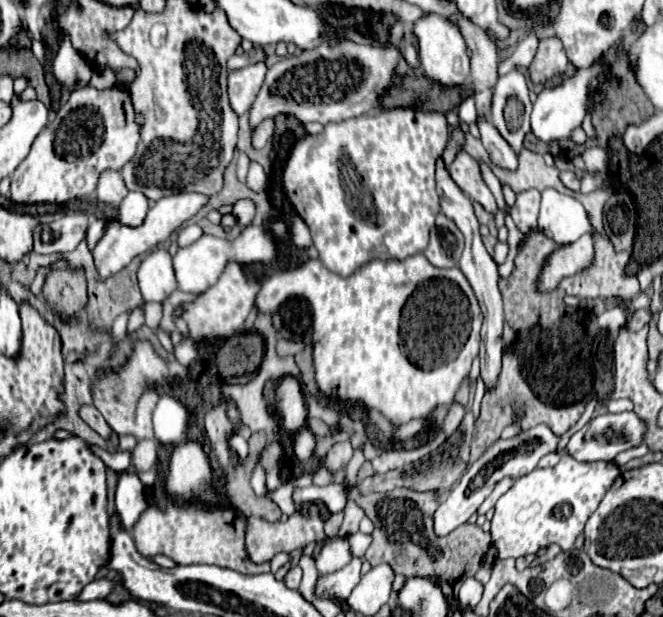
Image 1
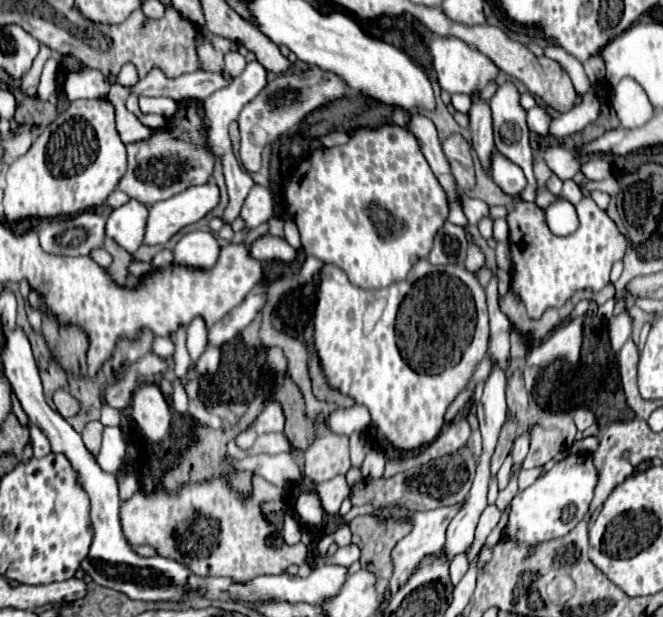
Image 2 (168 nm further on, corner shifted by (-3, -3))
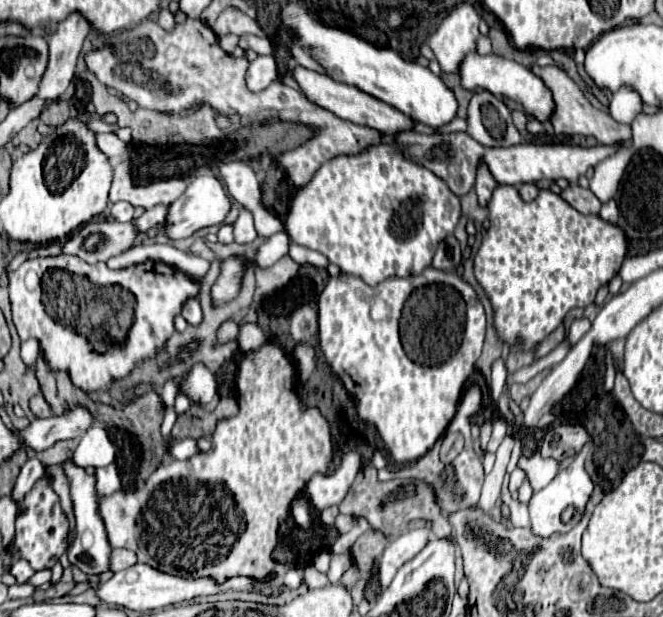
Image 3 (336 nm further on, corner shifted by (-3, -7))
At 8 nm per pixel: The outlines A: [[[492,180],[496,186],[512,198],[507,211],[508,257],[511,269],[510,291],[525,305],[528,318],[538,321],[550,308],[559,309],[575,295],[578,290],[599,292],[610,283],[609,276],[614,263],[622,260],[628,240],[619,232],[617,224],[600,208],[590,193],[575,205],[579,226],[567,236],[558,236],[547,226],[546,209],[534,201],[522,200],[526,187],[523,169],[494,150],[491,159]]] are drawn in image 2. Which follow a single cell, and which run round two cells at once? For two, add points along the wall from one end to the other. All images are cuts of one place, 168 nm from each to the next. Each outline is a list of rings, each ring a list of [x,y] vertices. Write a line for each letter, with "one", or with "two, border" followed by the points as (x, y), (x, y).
A: one

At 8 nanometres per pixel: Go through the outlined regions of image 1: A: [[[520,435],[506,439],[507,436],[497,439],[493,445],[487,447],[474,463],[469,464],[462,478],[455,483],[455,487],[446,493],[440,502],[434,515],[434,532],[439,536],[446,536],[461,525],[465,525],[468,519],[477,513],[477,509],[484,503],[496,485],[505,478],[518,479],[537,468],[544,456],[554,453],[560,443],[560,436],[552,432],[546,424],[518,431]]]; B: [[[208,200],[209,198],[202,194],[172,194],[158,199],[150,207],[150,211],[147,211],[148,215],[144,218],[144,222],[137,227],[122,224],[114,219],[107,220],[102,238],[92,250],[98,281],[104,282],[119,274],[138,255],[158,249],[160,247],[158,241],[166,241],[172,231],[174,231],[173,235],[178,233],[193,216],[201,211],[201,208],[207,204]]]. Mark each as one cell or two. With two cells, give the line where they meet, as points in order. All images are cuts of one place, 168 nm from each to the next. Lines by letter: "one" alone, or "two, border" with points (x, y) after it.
A: one
B: one

